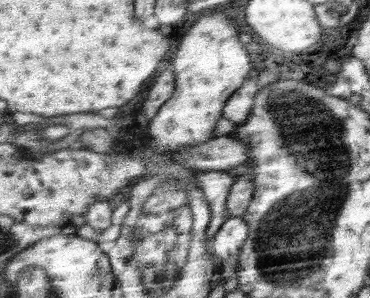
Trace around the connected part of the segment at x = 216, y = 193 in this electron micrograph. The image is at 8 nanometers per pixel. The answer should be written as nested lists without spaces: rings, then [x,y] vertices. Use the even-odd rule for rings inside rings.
[[[203,171],[196,176],[199,190],[205,193],[207,201],[213,207],[214,219],[208,230],[211,242],[214,236],[219,234],[223,225],[232,218],[227,204],[238,179],[237,176],[231,176],[226,171]]]

